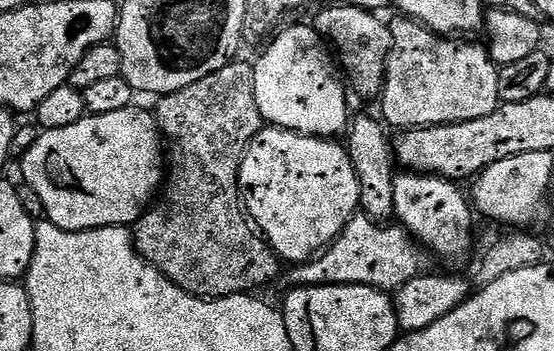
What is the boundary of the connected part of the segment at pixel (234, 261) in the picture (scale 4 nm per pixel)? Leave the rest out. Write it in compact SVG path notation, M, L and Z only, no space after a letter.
M241 61L228 62L226 66L219 68L219 72L211 72L211 76L203 76L203 80L195 80L195 84L191 84L179 92L171 92L156 99L156 120L161 131L161 137L167 143L167 181L160 191L159 197L149 206L131 230L133 244L140 252L142 258L148 260L163 276L167 276L167 280L171 280L176 286L183 288L189 294L195 295L196 298L226 298L228 294L253 292L256 291L256 286L265 286L268 282L275 281L277 273L283 269L282 263L277 255L273 253L269 243L265 241L265 237L261 235L260 230L253 225L249 215L245 213L245 207L241 200L241 185L239 184L241 161L245 155L245 150L251 144L251 140L263 128L259 104L255 104L254 63L252 61Z

